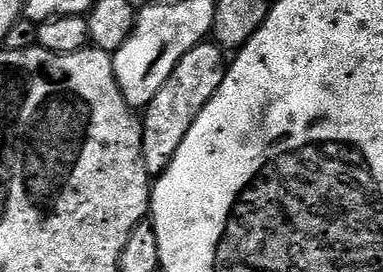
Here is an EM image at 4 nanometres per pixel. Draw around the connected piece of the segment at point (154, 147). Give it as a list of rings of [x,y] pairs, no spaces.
[[[206,40],[182,56],[179,64],[175,64],[175,72],[163,80],[163,88],[155,92],[155,100],[143,110],[143,164],[150,176],[160,176],[171,160],[175,160],[175,152],[179,152],[179,144],[183,144],[187,132],[191,132],[191,124],[195,124],[199,112],[207,108],[211,96],[219,92],[226,69],[226,51],[216,42]]]

